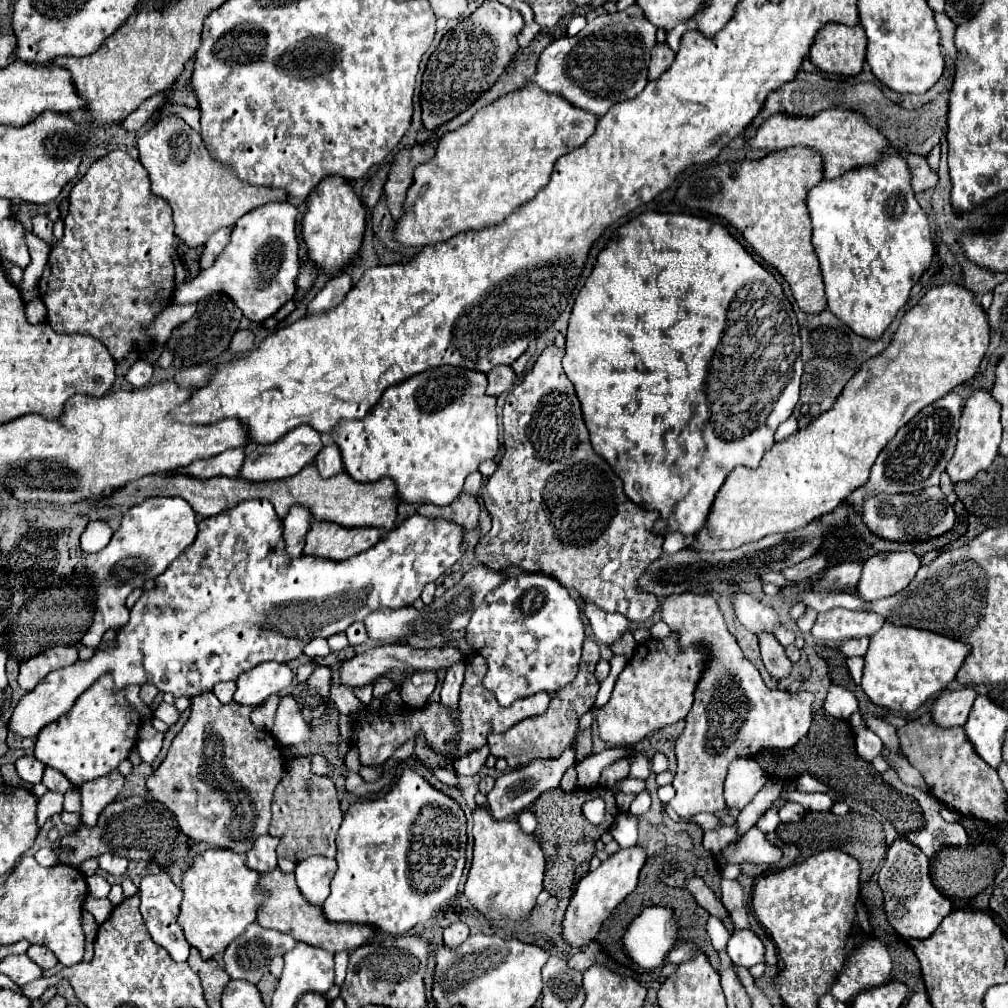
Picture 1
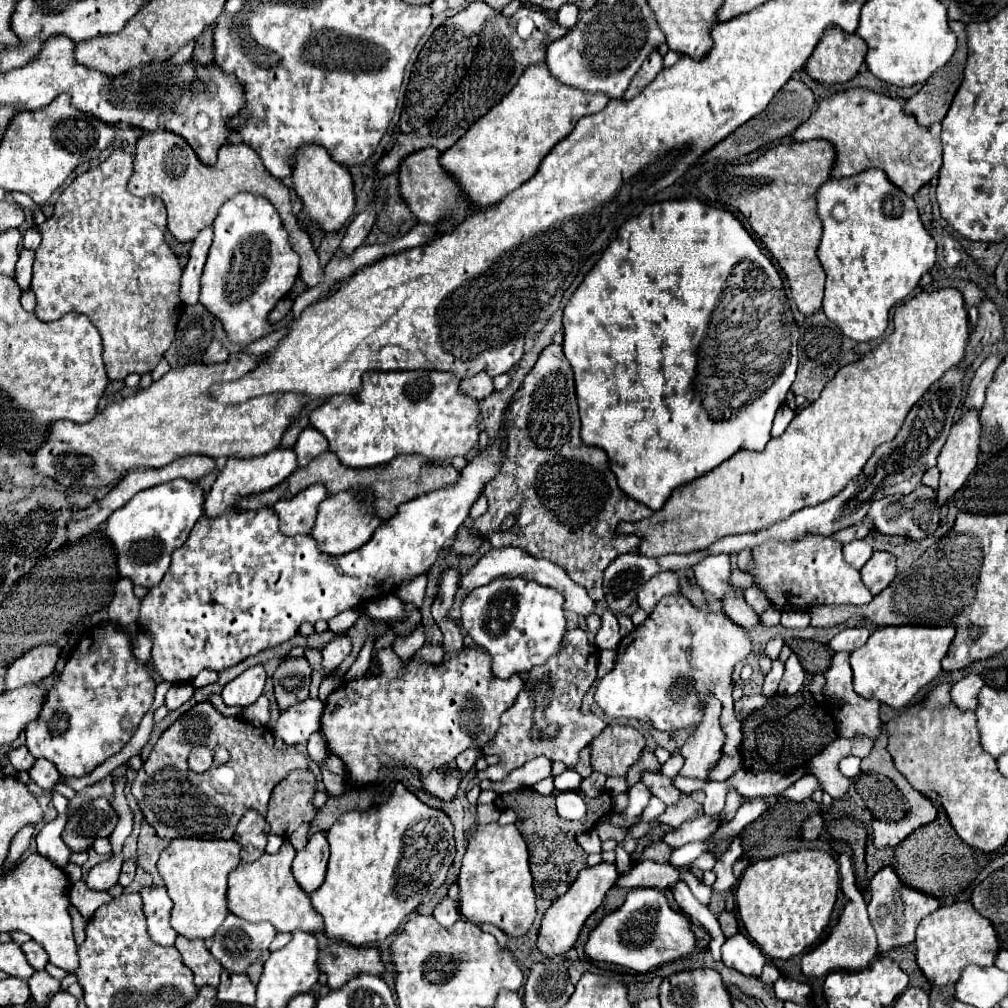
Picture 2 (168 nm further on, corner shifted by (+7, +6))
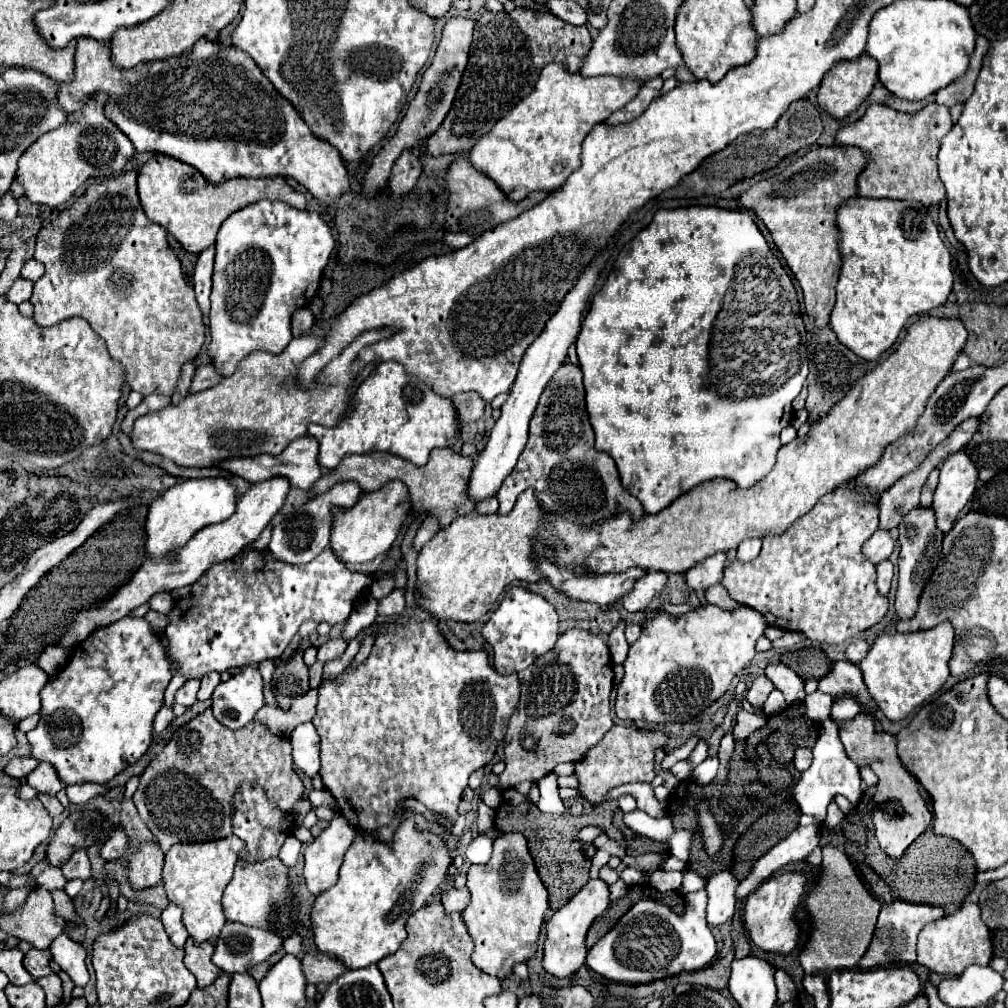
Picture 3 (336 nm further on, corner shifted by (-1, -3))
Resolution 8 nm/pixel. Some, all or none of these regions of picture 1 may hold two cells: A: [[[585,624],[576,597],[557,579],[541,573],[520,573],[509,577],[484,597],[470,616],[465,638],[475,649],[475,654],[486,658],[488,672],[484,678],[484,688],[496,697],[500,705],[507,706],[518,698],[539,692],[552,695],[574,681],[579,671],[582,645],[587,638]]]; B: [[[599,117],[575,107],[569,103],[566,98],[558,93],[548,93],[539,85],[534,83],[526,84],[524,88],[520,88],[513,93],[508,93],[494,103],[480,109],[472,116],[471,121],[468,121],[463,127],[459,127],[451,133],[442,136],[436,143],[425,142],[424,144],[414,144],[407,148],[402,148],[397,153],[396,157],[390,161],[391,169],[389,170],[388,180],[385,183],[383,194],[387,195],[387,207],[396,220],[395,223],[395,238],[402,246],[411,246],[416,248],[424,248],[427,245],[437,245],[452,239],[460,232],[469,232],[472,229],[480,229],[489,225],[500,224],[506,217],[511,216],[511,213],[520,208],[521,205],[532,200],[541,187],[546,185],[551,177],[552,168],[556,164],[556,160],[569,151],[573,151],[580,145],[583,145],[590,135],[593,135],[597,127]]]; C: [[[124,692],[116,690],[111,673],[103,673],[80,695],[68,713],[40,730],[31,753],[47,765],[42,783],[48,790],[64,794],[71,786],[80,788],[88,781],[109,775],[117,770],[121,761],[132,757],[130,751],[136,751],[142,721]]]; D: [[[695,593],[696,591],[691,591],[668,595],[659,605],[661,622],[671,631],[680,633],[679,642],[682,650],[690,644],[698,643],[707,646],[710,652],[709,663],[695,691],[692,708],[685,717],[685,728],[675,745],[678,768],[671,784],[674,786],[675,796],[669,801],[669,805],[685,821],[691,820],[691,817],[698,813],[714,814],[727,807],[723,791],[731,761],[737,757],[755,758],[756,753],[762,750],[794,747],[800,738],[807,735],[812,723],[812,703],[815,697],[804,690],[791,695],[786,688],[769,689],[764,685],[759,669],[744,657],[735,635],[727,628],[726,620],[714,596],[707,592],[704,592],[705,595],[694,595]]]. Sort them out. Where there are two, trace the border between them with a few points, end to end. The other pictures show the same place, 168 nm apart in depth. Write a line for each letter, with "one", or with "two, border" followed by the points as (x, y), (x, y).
A: one
B: two, border (436, 143), (434, 156), (413, 170), (413, 179), (403, 204), (405, 211), (396, 222)
C: two, border (47, 766), (58, 770), (71, 785)
D: one

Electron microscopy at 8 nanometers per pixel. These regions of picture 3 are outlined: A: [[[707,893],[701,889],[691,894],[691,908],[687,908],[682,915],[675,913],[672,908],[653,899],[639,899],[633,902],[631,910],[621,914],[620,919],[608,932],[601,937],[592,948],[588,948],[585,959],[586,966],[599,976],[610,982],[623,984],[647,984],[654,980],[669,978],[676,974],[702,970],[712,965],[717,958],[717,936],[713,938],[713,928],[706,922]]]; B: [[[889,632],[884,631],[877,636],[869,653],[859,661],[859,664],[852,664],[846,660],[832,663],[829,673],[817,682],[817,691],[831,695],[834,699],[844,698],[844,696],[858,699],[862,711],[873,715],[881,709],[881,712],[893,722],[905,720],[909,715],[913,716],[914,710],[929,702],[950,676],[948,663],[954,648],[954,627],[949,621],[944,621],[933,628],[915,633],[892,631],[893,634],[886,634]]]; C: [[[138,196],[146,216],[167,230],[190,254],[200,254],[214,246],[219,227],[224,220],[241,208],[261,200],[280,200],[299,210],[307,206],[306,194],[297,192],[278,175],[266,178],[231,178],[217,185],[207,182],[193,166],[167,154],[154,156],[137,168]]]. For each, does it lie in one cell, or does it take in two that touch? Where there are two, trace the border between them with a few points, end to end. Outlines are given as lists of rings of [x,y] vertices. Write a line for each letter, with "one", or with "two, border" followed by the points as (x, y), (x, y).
A: one
B: two, border (858, 664), (866, 690), (878, 708)
C: one

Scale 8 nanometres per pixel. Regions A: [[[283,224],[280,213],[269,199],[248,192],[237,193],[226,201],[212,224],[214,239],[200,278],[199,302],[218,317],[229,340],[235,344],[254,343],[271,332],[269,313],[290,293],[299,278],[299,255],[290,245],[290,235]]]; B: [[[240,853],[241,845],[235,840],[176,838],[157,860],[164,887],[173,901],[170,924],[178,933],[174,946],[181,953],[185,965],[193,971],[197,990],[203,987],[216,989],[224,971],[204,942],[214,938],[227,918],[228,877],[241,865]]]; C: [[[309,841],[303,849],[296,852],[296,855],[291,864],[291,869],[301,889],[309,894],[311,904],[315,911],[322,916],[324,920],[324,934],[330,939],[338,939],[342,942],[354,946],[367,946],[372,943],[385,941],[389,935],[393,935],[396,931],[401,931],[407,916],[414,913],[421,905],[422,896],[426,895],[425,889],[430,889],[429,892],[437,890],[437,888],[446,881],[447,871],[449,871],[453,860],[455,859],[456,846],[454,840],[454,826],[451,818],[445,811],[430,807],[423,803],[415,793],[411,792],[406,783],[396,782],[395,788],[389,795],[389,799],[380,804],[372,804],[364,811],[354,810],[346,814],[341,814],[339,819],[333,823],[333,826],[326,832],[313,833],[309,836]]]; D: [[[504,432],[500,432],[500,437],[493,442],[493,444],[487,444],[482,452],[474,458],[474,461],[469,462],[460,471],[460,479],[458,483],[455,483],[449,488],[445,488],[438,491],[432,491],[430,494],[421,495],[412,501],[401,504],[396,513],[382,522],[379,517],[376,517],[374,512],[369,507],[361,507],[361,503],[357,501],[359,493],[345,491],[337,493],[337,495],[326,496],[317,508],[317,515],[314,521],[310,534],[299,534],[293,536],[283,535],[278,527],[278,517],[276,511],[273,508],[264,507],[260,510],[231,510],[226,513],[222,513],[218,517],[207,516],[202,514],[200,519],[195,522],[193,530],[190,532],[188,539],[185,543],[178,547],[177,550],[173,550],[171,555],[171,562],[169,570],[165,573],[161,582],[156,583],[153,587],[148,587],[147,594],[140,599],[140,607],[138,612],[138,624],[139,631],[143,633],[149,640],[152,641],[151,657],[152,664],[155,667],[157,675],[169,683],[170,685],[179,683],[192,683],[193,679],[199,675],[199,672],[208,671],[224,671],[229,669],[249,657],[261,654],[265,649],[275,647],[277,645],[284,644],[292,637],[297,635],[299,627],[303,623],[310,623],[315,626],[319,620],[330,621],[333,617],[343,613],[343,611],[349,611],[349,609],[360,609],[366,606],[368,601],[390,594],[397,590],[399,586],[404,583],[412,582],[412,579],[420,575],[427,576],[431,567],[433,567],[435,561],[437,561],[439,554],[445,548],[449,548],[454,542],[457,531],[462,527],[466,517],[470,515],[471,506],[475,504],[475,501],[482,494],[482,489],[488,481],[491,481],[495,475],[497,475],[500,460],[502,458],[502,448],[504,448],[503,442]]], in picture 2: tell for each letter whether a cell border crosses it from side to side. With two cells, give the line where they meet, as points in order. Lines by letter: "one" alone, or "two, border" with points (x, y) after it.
A: one
B: two, border (178, 935), (180, 934), (190, 939), (199, 938), (203, 942)
C: two, border (326, 832), (325, 838), (328, 844), (329, 855), (325, 875), (320, 885), (309, 894)
D: two, border (382, 522), (361, 546), (337, 555), (328, 554), (320, 550), (310, 536), (310, 533)

